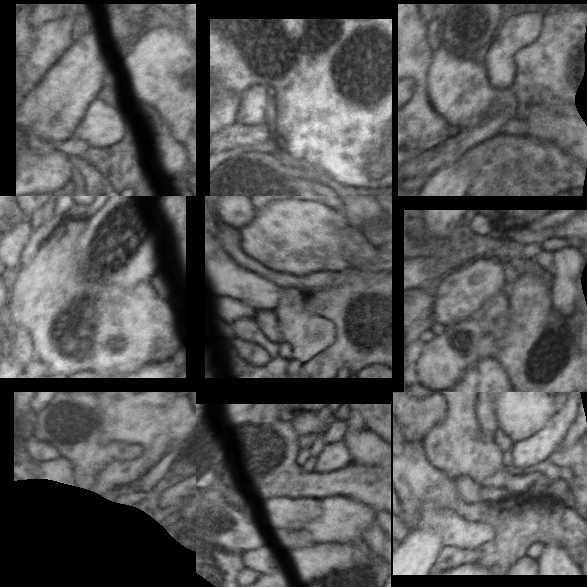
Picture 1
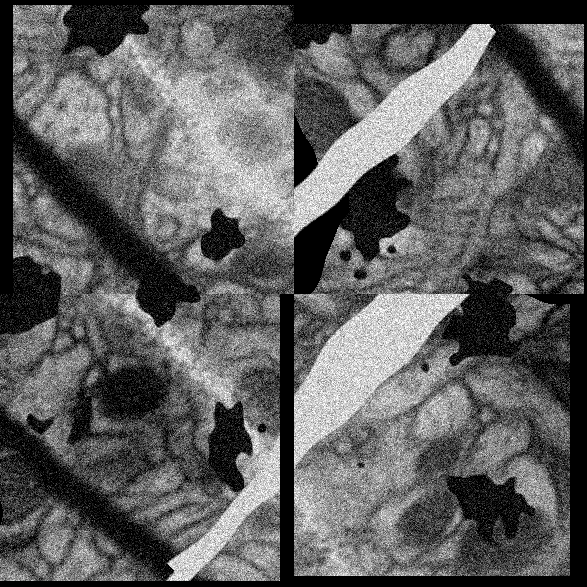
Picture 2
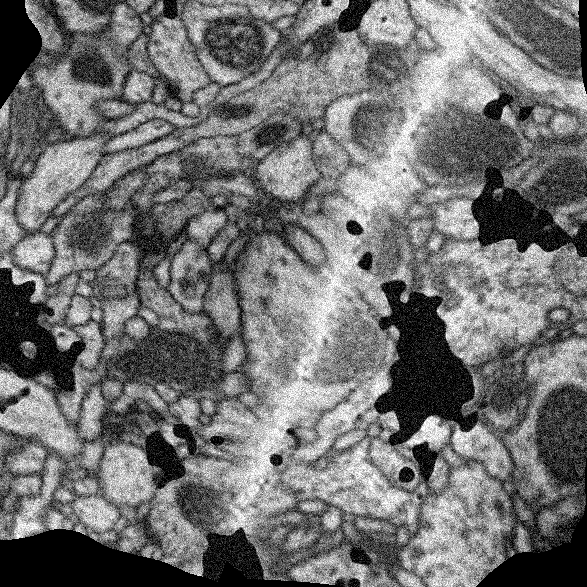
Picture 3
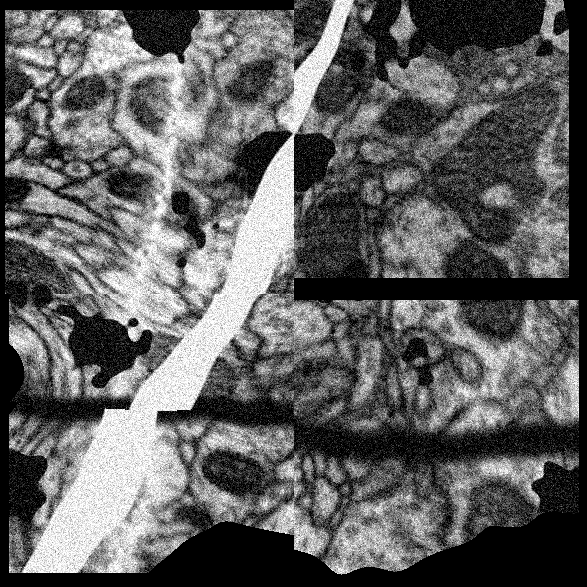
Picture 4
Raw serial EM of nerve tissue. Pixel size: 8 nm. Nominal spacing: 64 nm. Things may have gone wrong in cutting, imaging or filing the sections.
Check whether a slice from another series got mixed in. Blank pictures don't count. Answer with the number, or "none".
none

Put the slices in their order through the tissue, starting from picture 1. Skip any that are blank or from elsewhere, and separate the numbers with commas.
1, 4, 2, 3

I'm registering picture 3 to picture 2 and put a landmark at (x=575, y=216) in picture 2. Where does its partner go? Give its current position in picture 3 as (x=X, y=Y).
(x=180, y=395)

